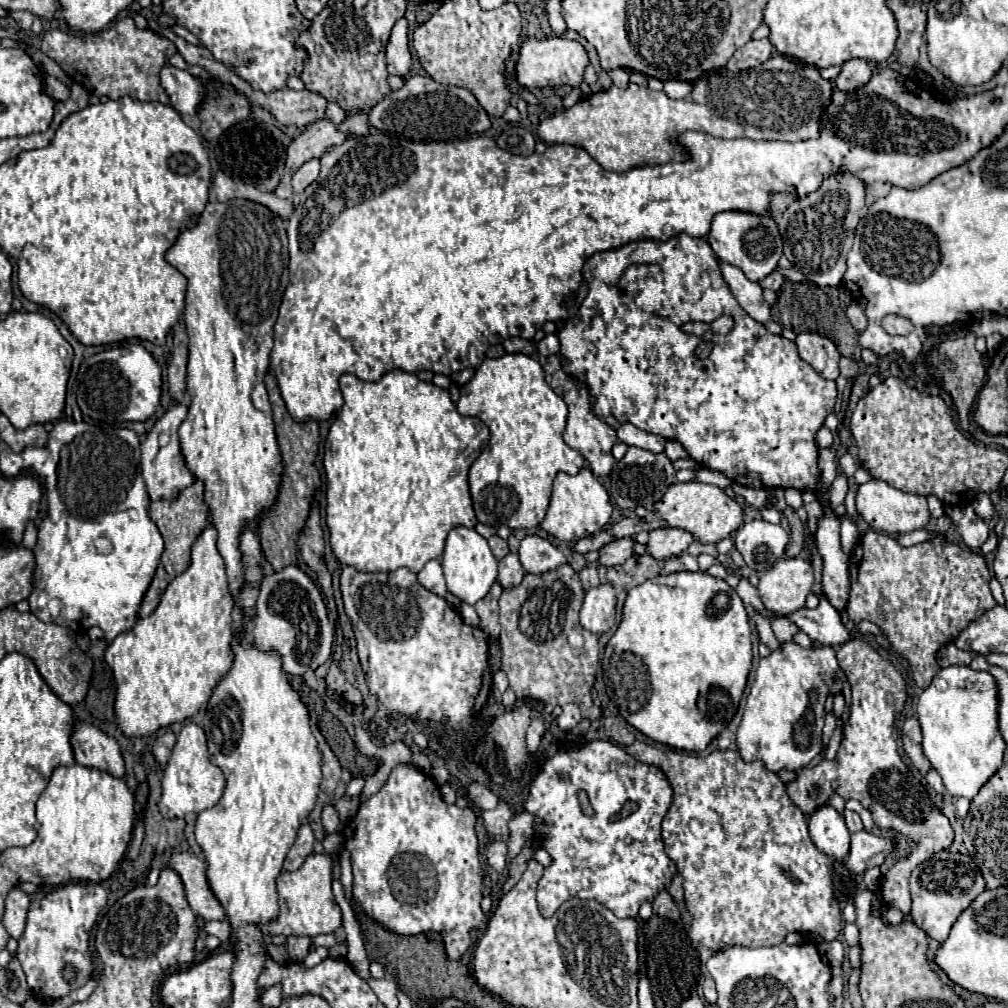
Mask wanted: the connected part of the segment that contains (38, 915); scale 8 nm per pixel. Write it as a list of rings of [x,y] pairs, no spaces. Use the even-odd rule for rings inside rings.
[[[74,882],[30,904],[26,916],[26,930],[18,940],[16,958],[22,964],[22,970],[28,978],[28,986],[36,1000],[50,1004],[66,996],[70,990],[84,986],[90,980],[92,952],[88,946],[88,938],[92,926],[96,924],[98,912],[102,910],[102,906],[106,906],[106,902],[108,902],[106,890],[100,884]],[[66,964],[72,964],[78,970],[78,978],[70,984],[62,980],[62,968]]]

